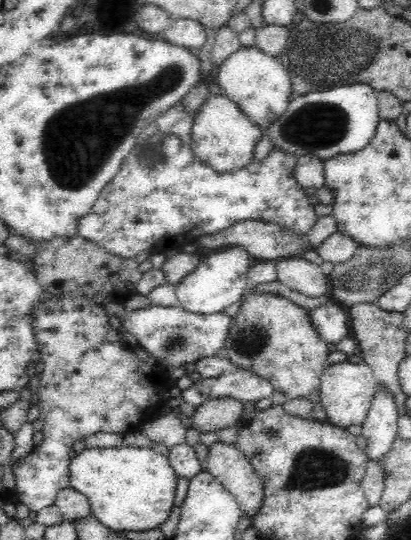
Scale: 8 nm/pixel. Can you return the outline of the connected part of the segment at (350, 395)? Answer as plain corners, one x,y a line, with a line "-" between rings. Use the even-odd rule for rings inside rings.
343,361
327,366
319,385
320,404
326,412
326,420
339,428
347,429
362,424
367,416
376,391
374,375
365,361
351,363

